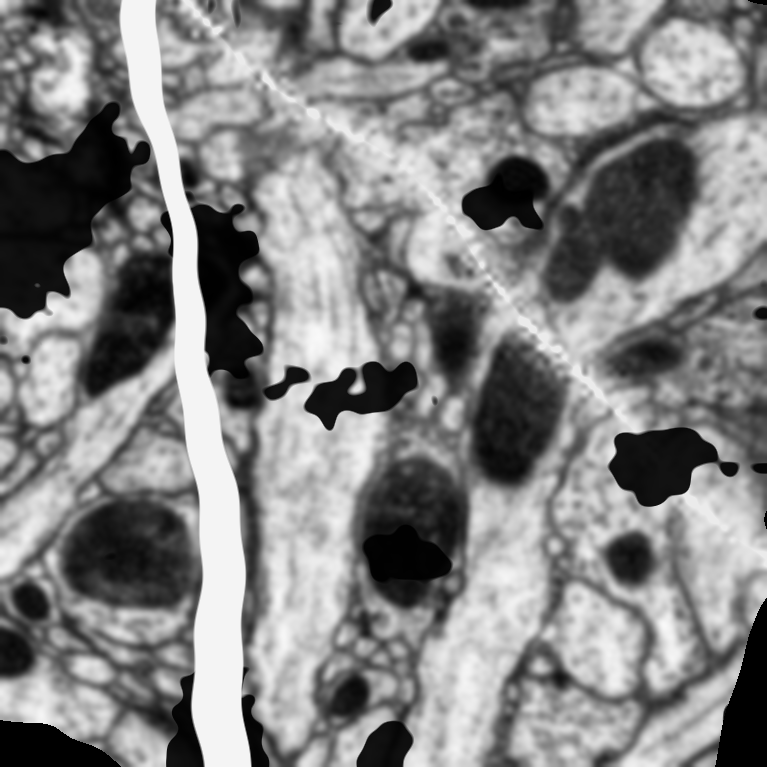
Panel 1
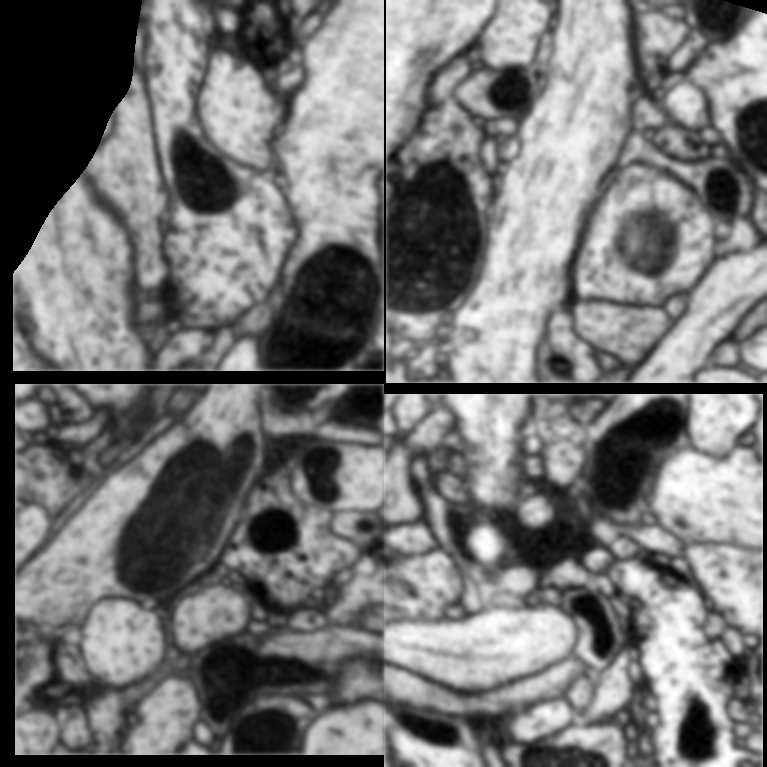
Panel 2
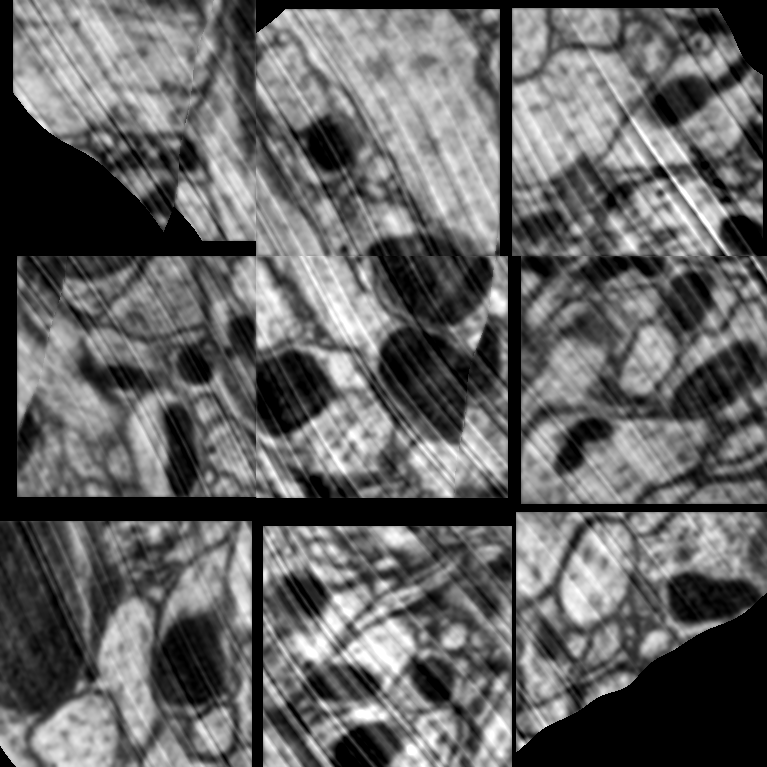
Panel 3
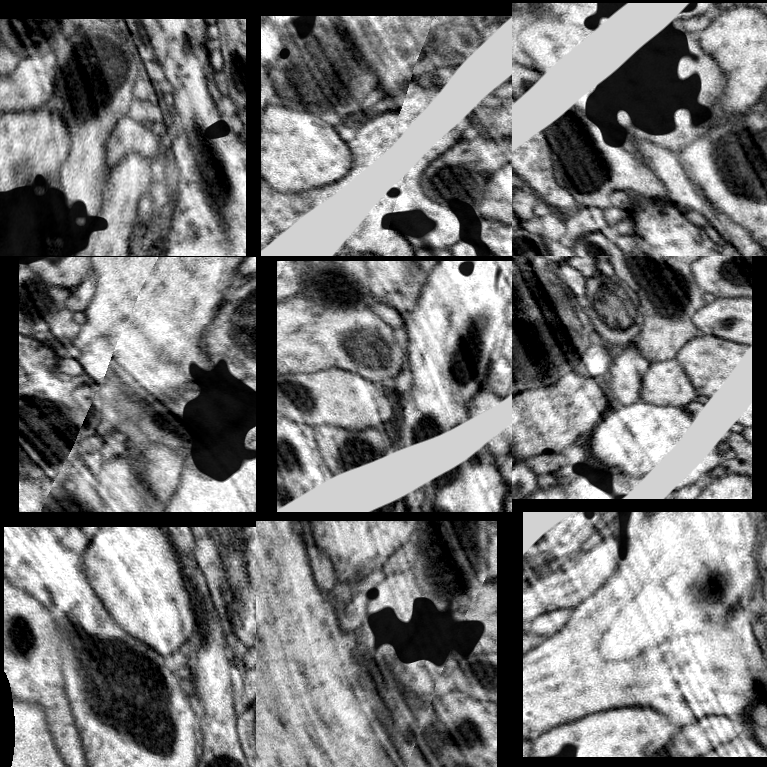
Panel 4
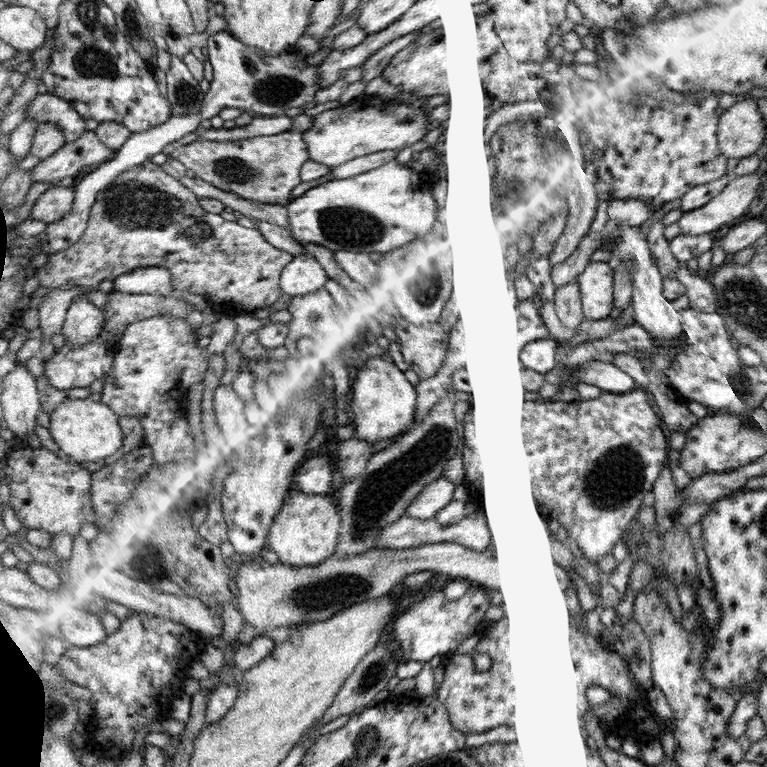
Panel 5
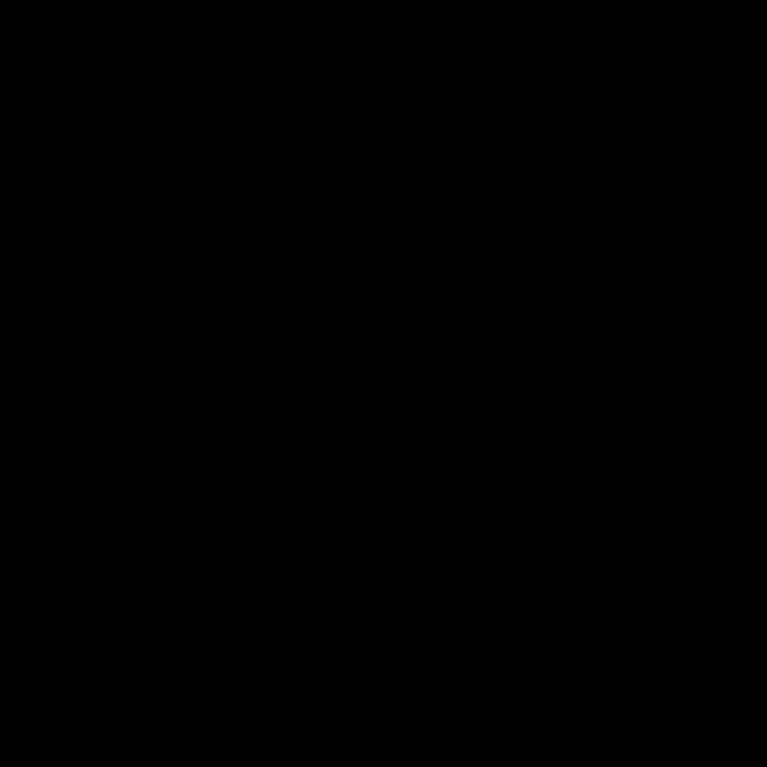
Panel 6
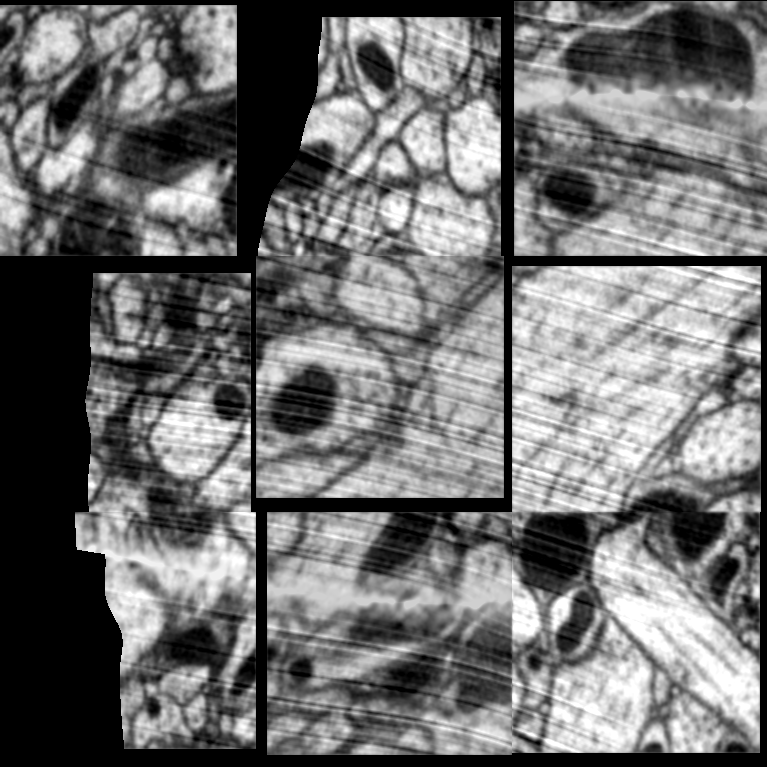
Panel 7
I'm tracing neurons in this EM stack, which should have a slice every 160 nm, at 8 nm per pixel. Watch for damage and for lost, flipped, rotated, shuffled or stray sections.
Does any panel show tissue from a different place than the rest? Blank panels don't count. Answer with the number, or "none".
5

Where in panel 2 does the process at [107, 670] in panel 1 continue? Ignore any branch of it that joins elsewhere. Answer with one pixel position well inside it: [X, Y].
[686, 106]

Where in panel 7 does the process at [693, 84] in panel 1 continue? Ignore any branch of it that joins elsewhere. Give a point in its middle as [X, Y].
[734, 440]

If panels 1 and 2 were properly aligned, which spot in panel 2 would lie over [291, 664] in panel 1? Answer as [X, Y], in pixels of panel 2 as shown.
[561, 141]

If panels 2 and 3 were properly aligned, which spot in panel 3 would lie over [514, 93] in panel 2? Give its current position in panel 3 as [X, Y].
[343, 146]

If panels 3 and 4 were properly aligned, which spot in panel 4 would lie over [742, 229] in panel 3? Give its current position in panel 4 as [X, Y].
[188, 60]

